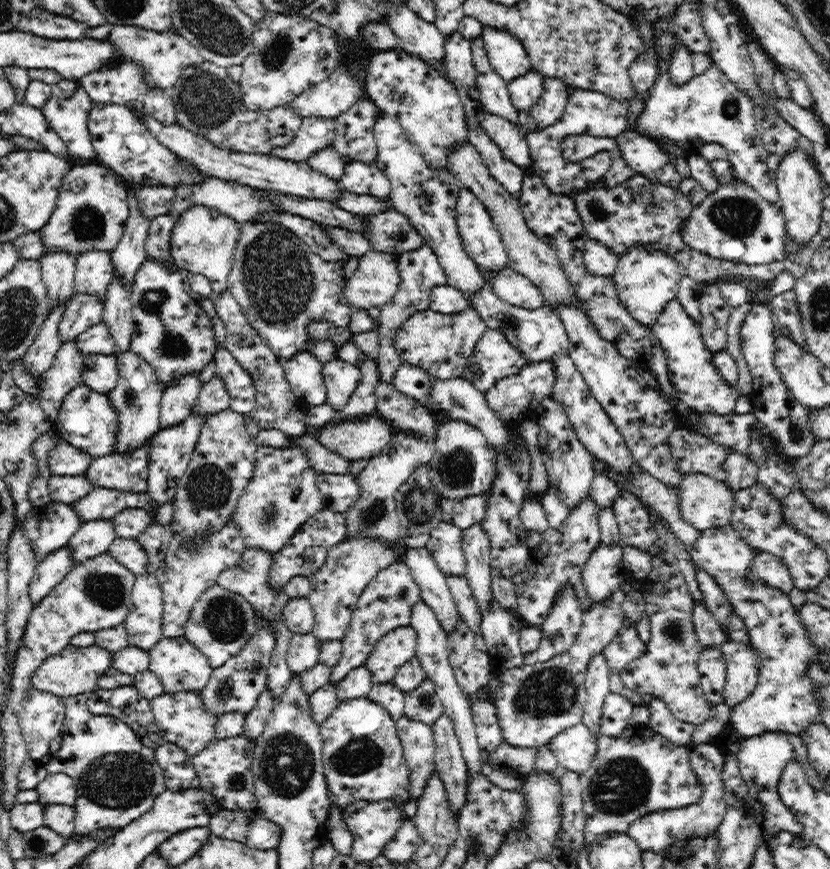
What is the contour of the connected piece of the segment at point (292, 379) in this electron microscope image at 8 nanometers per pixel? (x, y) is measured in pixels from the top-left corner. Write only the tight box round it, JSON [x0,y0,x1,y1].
[283,350,327,405]

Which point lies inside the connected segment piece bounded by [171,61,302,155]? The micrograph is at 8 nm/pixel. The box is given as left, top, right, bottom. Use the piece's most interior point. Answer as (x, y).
(207, 101)

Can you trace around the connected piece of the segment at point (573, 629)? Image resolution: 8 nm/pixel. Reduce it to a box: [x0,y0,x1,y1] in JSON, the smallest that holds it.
[523,584,584,664]

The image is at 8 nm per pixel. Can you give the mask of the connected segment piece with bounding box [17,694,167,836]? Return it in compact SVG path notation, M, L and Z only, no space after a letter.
M77 695L63 698L64 707L65 707L65 718L63 722L63 728L61 730L61 747L52 752L49 751L47 755L44 755L40 760L28 759L27 762L22 766L18 776L18 785L20 791L35 789L36 785L42 783L48 776L52 774L66 774L72 778L72 781L75 782L75 787L77 788L78 799L76 799L75 804L75 829L73 834L77 836L82 836L82 834L92 834L100 828L114 828L116 830L125 827L127 824L130 824L133 820L140 818L145 812L148 812L152 805L155 803L156 797L167 789L166 778L164 777L164 772L161 770L161 767L158 765L158 762L155 757L155 752L151 748L148 748L146 744L140 740L140 737L135 733L135 729L131 726L128 726L123 720L109 715L92 715L92 712L89 712L87 708L87 695Z

